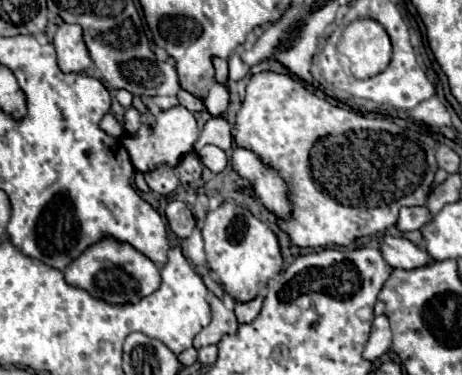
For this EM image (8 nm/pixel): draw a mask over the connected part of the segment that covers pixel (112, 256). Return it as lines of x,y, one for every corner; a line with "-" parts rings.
110,237
88,247
76,261
72,261
64,271
66,283
72,287
82,287
96,299
114,305
138,303
146,295
152,295
160,287
160,269
142,253
130,245
122,245

